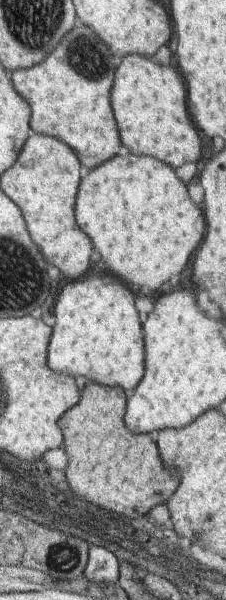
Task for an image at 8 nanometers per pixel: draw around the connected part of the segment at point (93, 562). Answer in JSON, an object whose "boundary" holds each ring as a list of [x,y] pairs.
{"boundary":[[[90,545],[88,563],[83,576],[94,583],[117,583],[120,579],[119,563],[111,550]]]}

